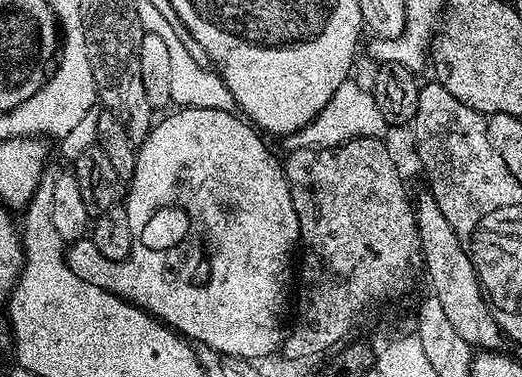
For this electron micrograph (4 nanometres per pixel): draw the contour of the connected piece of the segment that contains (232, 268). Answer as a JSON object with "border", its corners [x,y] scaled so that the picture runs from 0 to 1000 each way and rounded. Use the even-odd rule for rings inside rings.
{"border":[[[349,284],[322,297],[314,321],[299,318],[291,329],[285,358],[274,382],[264,387],[259,408],[259,451],[239,512],[239,552],[247,570],[247,602],[255,602],[255,655],[241,692],[211,692],[186,666],[186,655],[172,634],[138,639],[126,653],[125,679],[128,706],[148,740],[170,751],[178,761],[193,761],[203,777],[249,798],[264,809],[276,830],[287,830],[291,844],[312,854],[324,873],[368,907],[398,915],[420,936],[441,947],[467,952],[496,952],[511,947],[533,928],[546,902],[542,873],[542,828],[550,820],[550,764],[557,756],[557,679],[567,679],[569,653],[575,647],[569,560],[561,560],[561,528],[554,507],[554,485],[544,440],[519,408],[519,395],[502,374],[506,366],[464,308],[448,297],[433,300],[414,289],[354,289]]]}

